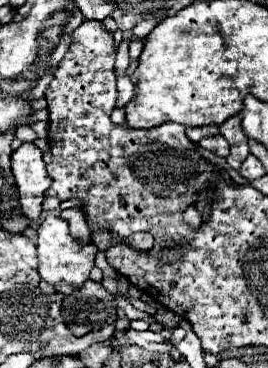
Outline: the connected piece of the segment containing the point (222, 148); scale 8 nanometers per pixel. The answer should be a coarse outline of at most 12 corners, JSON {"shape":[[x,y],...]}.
{"shape":[[221,134],[207,136],[197,146],[215,156],[229,156],[229,144]]}

